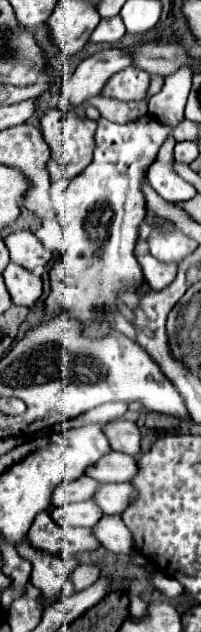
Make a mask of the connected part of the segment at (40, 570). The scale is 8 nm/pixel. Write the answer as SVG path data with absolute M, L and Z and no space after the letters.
M23 540L23 544L19 544L17 552L21 558L29 560L33 566L31 584L37 586L43 594L43 600L41 600L43 610L51 604L57 604L61 600L63 586L67 584L67 580L71 582L75 568L79 566L79 560L75 556L69 556L65 562L59 556L53 556L47 552L35 552L35 548L31 548L31 544L27 544L27 540Z

